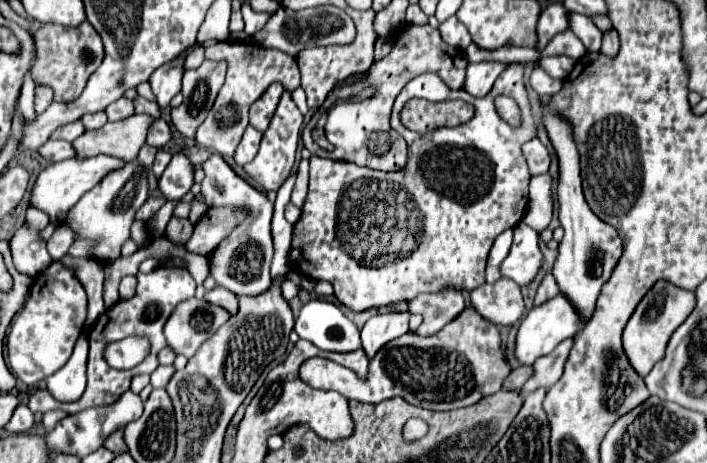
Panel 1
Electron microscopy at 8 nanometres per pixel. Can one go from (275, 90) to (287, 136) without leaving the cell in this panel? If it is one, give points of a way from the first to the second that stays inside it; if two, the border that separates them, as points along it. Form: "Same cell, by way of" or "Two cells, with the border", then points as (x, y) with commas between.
Two cells, with the border (263, 132), (266, 132), (266, 129), (270, 126), (270, 121), (285, 90)

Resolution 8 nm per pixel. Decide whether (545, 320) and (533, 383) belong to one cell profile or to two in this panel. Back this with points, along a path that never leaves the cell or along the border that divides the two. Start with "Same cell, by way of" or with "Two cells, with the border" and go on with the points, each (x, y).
Two cells, with the border (532, 366), (536, 359), (552, 353), (562, 341), (573, 338)

